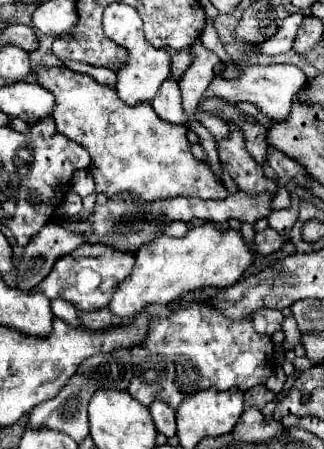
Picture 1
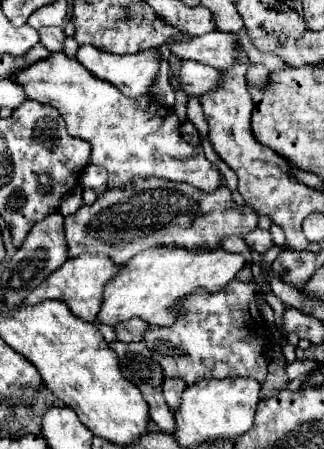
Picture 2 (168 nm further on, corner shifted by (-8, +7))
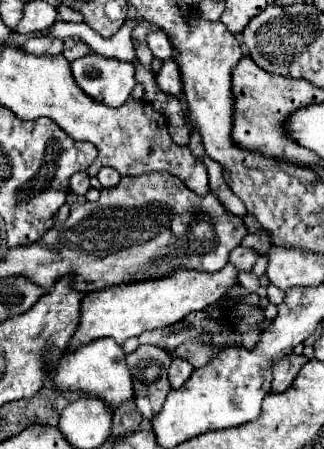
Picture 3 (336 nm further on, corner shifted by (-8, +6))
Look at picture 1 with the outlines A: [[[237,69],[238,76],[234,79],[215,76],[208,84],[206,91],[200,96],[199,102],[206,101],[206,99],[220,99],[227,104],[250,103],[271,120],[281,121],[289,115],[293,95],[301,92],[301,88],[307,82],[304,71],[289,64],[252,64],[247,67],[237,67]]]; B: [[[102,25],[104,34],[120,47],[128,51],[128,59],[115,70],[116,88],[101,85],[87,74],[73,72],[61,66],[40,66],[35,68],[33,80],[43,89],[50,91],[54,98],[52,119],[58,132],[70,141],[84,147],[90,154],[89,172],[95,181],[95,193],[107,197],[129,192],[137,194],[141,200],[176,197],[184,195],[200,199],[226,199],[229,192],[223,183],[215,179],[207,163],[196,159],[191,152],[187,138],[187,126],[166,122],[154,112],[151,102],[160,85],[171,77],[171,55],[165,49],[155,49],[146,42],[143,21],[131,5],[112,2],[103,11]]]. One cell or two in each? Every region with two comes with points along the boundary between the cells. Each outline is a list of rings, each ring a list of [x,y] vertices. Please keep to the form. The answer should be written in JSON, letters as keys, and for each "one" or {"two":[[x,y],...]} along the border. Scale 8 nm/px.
{"A":"one","B":{"two":[[115,89],[117,96],[129,106],[142,102],[150,103]]}}

